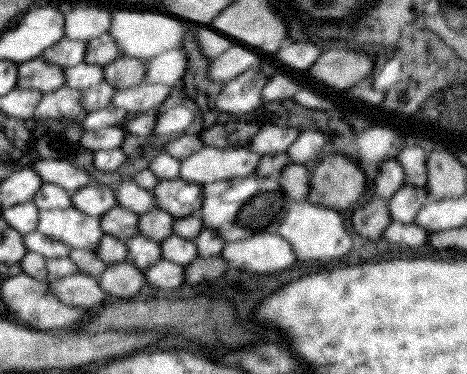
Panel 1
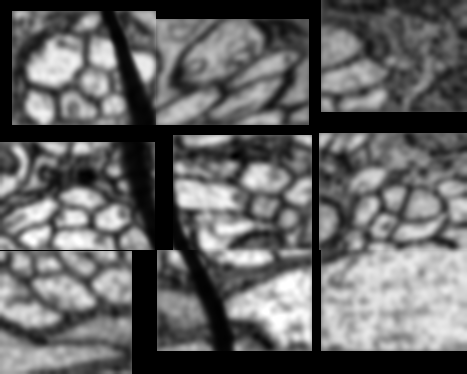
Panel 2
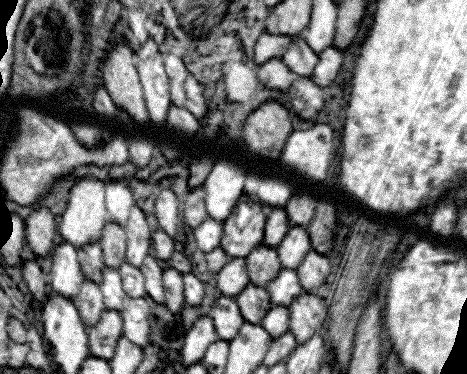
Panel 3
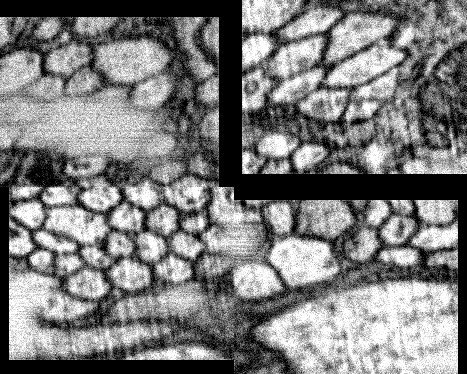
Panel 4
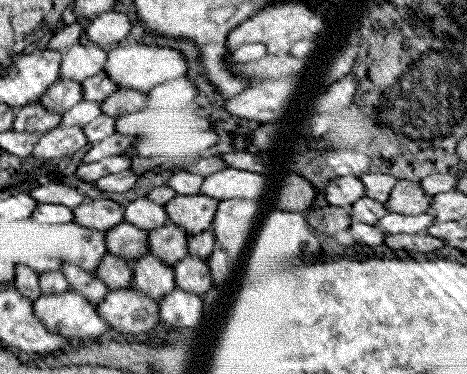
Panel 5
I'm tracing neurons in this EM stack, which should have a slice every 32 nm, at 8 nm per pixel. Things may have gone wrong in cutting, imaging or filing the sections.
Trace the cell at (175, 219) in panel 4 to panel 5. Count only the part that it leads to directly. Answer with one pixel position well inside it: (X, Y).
(171, 242)

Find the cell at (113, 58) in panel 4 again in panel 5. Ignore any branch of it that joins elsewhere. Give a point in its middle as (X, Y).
(139, 67)

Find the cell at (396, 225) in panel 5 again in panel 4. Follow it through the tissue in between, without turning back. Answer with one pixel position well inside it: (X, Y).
(430, 239)

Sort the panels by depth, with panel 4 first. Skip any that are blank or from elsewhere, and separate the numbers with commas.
4, 1, 3, 2, 5

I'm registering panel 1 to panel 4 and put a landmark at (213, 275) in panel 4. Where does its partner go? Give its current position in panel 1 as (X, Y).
(209, 277)

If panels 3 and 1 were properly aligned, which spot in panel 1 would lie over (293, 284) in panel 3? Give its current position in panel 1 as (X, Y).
(145, 260)

